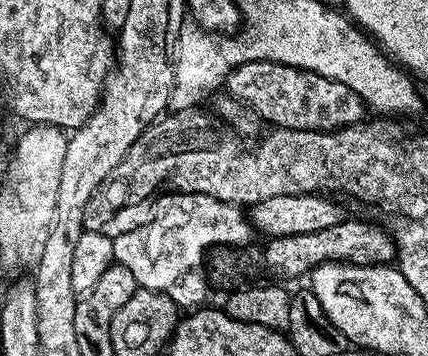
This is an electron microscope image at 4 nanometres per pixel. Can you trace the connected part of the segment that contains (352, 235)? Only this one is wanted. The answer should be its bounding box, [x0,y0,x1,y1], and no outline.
[262,217,396,276]

